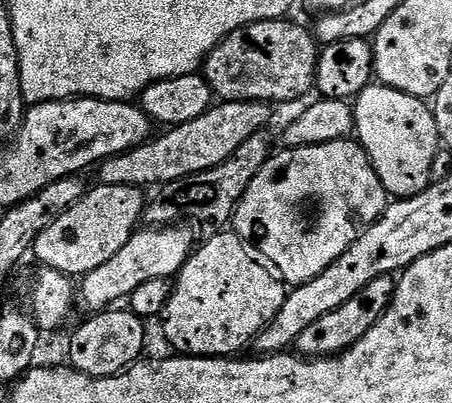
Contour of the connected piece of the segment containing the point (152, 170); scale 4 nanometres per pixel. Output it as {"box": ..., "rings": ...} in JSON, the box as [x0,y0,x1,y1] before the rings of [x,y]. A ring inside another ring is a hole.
{"box":[95,101,273,191],"rings":[[[221,101],[199,115],[199,119],[166,128],[139,147],[100,162],[95,169],[96,180],[102,185],[135,187],[145,191],[148,185],[160,187],[203,171],[211,171],[211,167],[219,167],[219,163],[231,159],[231,155],[235,155],[235,151],[239,151],[239,147],[243,147],[251,135],[268,130],[269,120],[273,117],[269,109],[272,108],[263,101]]]}

